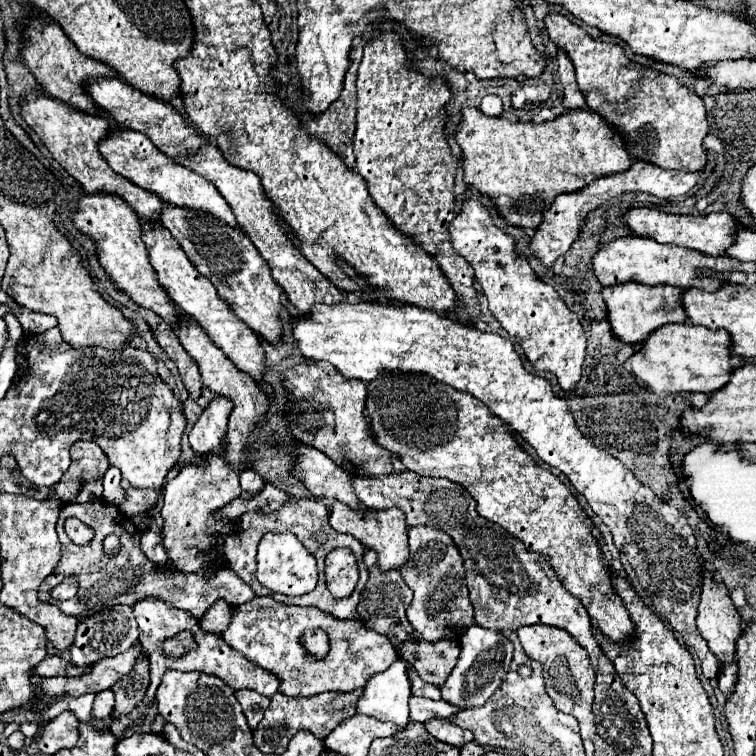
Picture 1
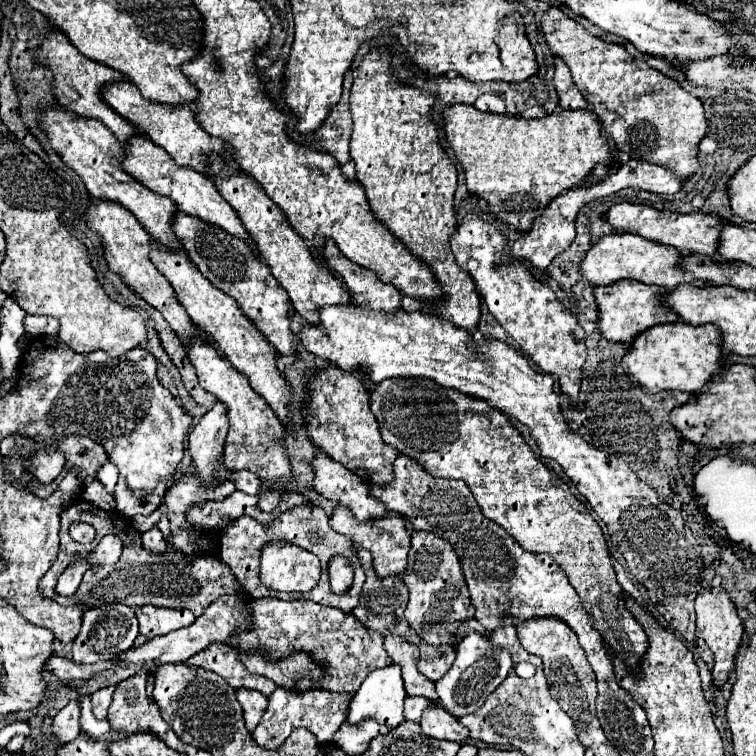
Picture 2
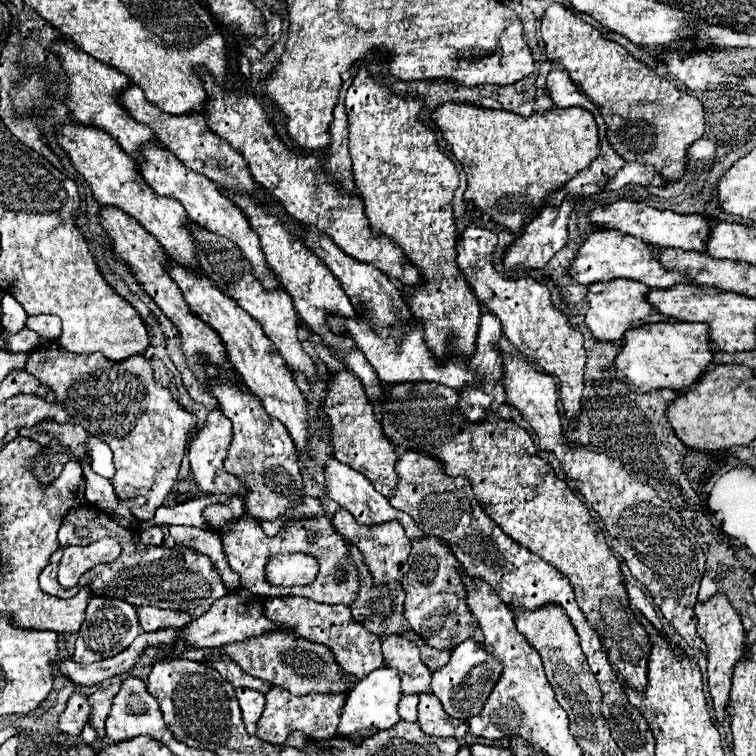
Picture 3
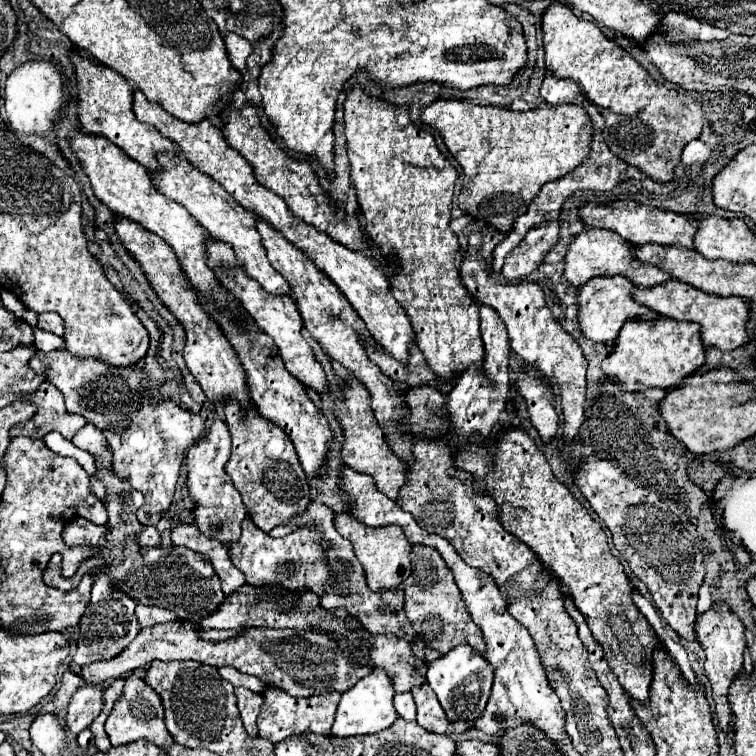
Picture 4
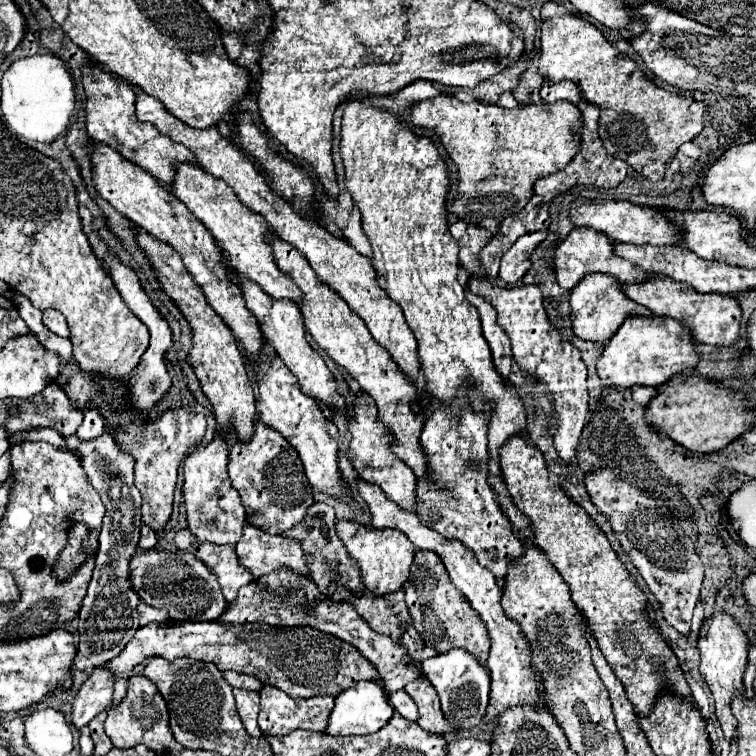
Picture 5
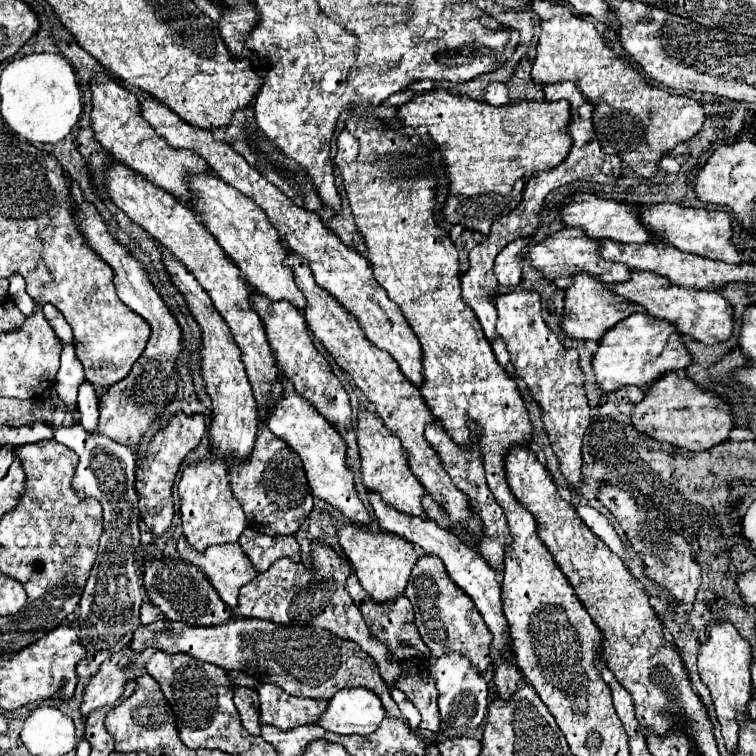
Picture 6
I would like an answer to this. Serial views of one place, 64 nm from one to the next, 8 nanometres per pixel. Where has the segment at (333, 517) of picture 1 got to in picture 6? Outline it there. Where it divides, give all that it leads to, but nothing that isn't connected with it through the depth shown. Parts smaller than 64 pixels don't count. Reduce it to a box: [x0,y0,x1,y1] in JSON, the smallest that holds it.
[338,524,418,604]

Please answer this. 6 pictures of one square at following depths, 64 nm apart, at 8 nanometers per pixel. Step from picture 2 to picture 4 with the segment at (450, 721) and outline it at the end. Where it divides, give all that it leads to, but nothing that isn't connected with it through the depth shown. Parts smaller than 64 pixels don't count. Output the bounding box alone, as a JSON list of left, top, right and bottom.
[412,682,468,736]

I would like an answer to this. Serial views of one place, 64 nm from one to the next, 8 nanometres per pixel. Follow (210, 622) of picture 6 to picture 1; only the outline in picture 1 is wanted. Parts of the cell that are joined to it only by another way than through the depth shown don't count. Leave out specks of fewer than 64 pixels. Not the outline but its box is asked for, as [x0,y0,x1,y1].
[38,502,254,618]

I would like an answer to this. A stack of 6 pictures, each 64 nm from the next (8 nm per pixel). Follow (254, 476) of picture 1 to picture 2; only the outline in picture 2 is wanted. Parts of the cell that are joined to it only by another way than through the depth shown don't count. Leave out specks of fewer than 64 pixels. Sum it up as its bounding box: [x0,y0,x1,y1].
[229,470,260,494]

